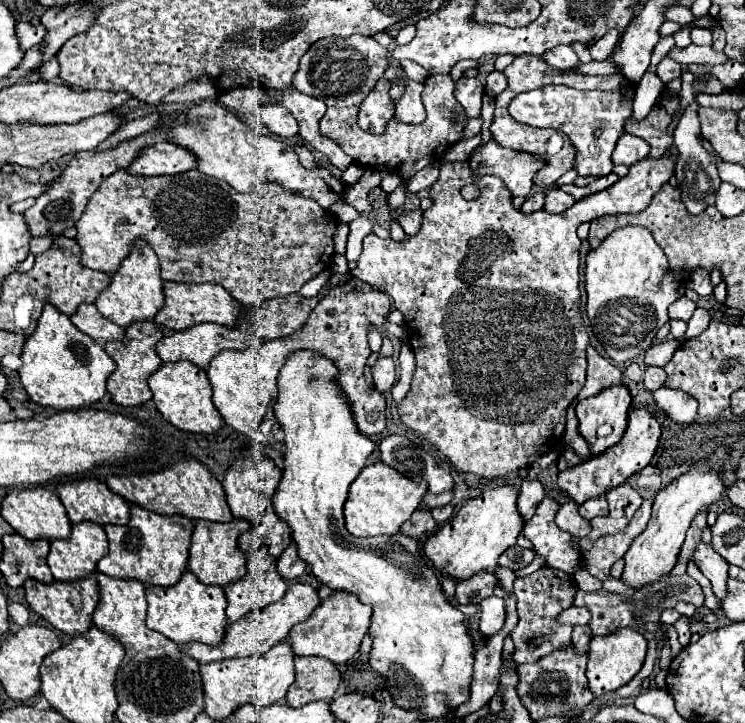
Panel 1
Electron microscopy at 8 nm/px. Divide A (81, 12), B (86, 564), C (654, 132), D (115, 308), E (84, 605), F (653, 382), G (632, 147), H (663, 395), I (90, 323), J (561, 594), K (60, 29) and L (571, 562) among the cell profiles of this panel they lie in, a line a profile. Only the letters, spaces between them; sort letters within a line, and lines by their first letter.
A K
B
C
D
E
F
G
H
I
J
L

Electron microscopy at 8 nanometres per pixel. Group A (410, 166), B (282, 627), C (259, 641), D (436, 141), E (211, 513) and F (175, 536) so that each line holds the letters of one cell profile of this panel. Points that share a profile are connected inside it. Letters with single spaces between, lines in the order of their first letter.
A D
B C
E
F

